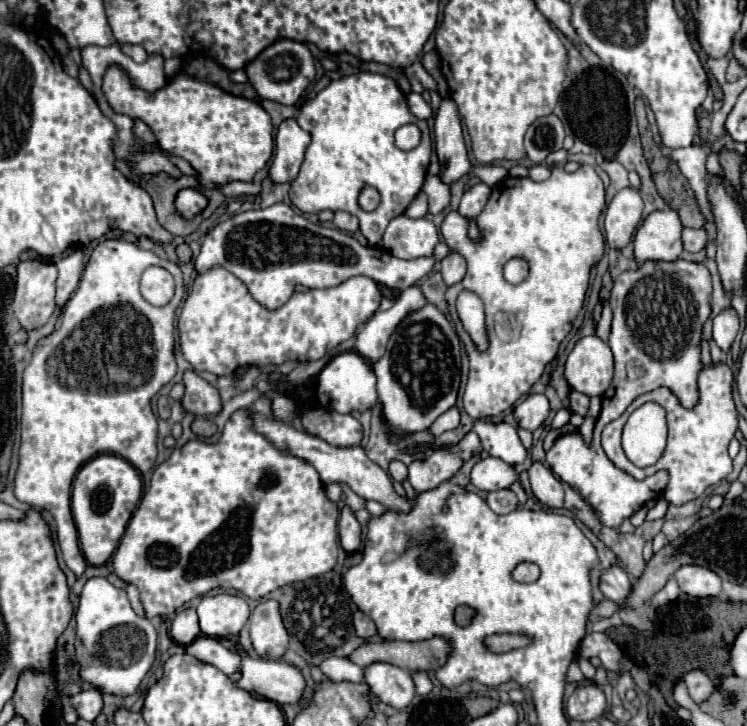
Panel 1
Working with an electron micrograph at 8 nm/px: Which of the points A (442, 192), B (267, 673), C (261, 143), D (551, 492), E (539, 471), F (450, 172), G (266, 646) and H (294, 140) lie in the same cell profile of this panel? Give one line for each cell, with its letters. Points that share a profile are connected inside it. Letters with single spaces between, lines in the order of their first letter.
A
B
C
D E
F
G
H

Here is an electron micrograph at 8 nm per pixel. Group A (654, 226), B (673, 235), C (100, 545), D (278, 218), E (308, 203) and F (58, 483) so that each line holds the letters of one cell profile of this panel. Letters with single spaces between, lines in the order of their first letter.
A B
C
D
E
F

